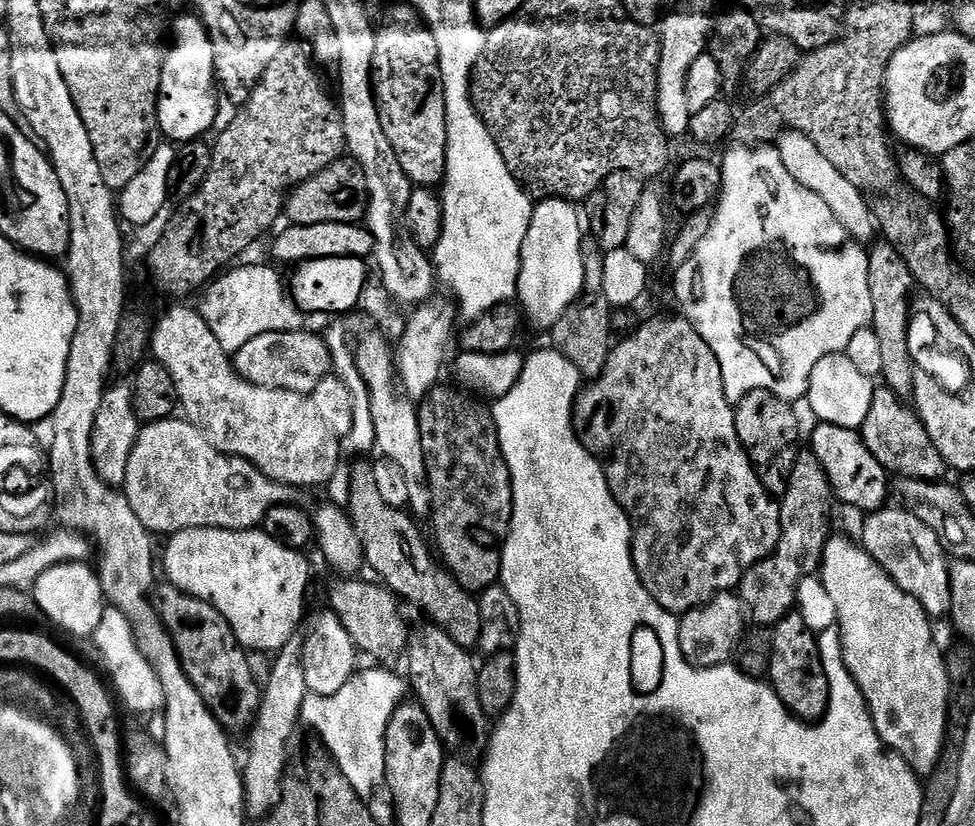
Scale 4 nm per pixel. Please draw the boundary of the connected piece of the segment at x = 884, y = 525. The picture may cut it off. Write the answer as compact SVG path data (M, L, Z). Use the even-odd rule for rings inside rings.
M891 506L867 513L863 519L864 551L870 553L884 567L886 574L901 590L924 607L929 617L936 618L943 612L945 615L952 603L952 594L943 579L940 581L932 577L932 571L936 568L935 560L939 558L941 549L934 543L934 536L929 528L911 510L903 512L902 509Z

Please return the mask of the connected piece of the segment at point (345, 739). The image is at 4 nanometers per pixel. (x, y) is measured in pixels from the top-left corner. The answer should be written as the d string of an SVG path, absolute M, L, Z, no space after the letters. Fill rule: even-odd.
M368 668L359 672L351 675L345 685L330 697L333 712L321 718L320 732L324 735L323 747L344 771L356 795L368 798L376 787L381 787L384 779L384 731L394 706L405 699L406 684L401 677L400 681L384 668Z

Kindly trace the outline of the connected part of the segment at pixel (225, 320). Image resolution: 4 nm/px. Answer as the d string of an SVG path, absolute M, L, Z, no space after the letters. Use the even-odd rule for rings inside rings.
M268 264L248 265L233 267L211 281L203 291L203 298L196 311L206 324L207 328L214 334L215 340L226 354L234 354L249 340L259 334L272 332L294 332L301 329L303 315L300 310L289 300L286 288L277 272Z

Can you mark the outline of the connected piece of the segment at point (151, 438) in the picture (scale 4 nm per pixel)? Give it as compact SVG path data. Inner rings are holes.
M176 419L145 423L131 442L122 471L115 475L132 512L148 532L171 534L191 528L225 528L235 532L252 530L273 506L284 506L291 501L288 499L291 498L293 489L289 485L271 480L242 458L227 456L225 452L218 451L206 442L206 438L200 436L200 431L188 423L187 419Z

